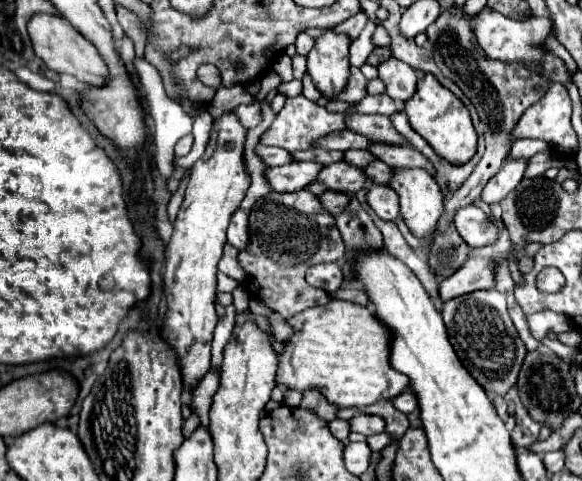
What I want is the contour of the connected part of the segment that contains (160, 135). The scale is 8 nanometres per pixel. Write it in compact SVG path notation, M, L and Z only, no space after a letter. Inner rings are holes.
M135 58L135 68L139 74L139 80L143 84L143 90L147 94L147 104L149 104L149 116L153 120L153 130L155 130L155 160L157 160L157 168L161 172L163 178L173 178L173 170L175 170L175 154L173 148L177 144L179 138L191 134L191 118L187 118L183 114L183 108L177 106L177 102L173 102L167 94L165 94L165 86L161 82L161 74L157 74L157 68L151 66L147 60L137 60Z

